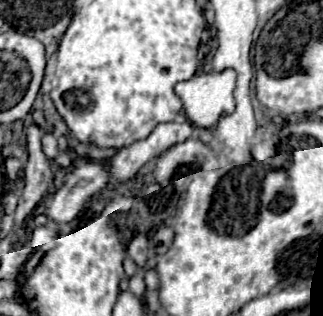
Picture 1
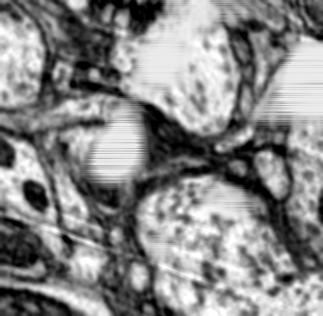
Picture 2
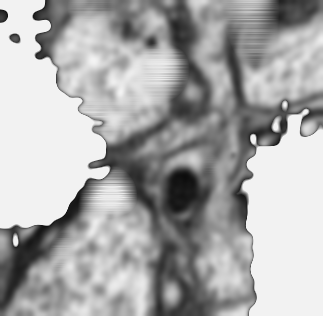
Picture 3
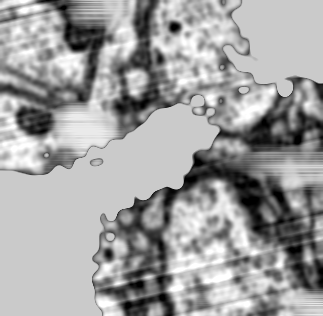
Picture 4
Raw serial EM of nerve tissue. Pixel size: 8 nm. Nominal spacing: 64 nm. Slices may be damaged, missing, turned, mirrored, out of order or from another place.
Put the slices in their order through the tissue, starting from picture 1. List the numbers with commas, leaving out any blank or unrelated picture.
1, 4, 3, 2

